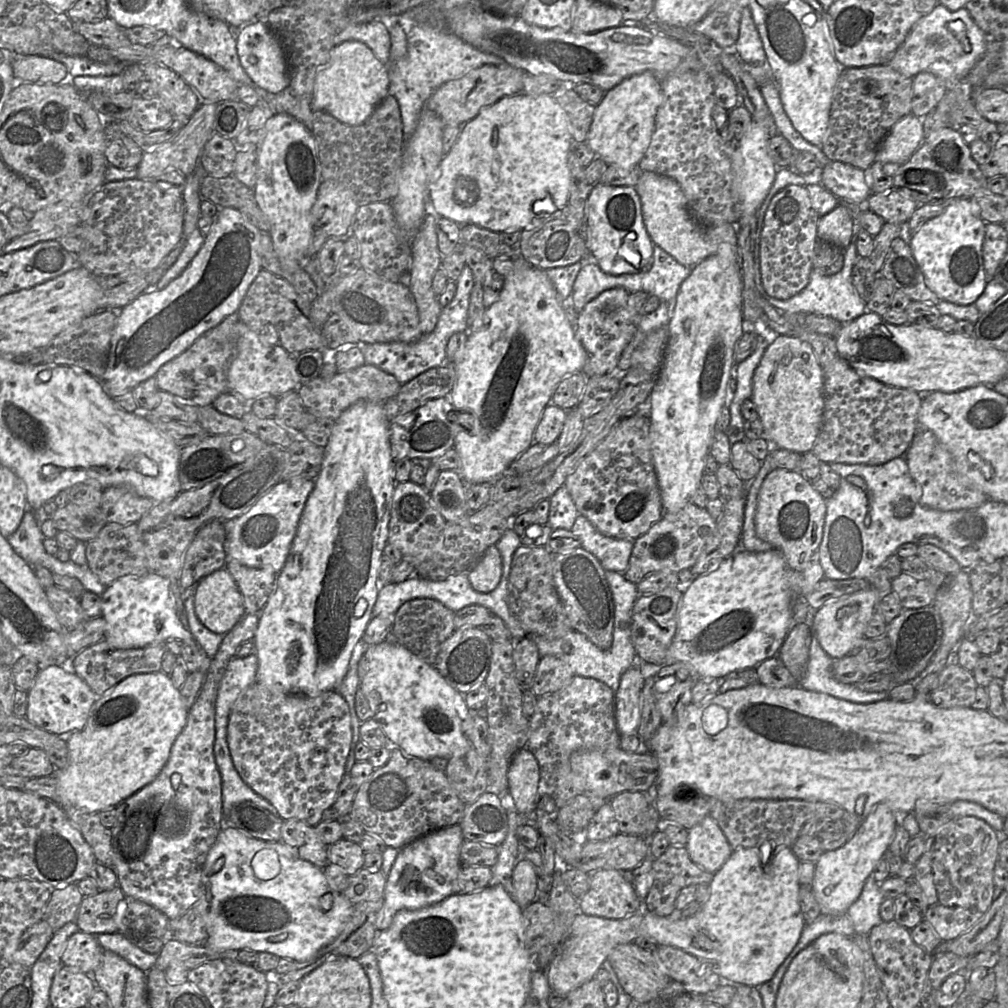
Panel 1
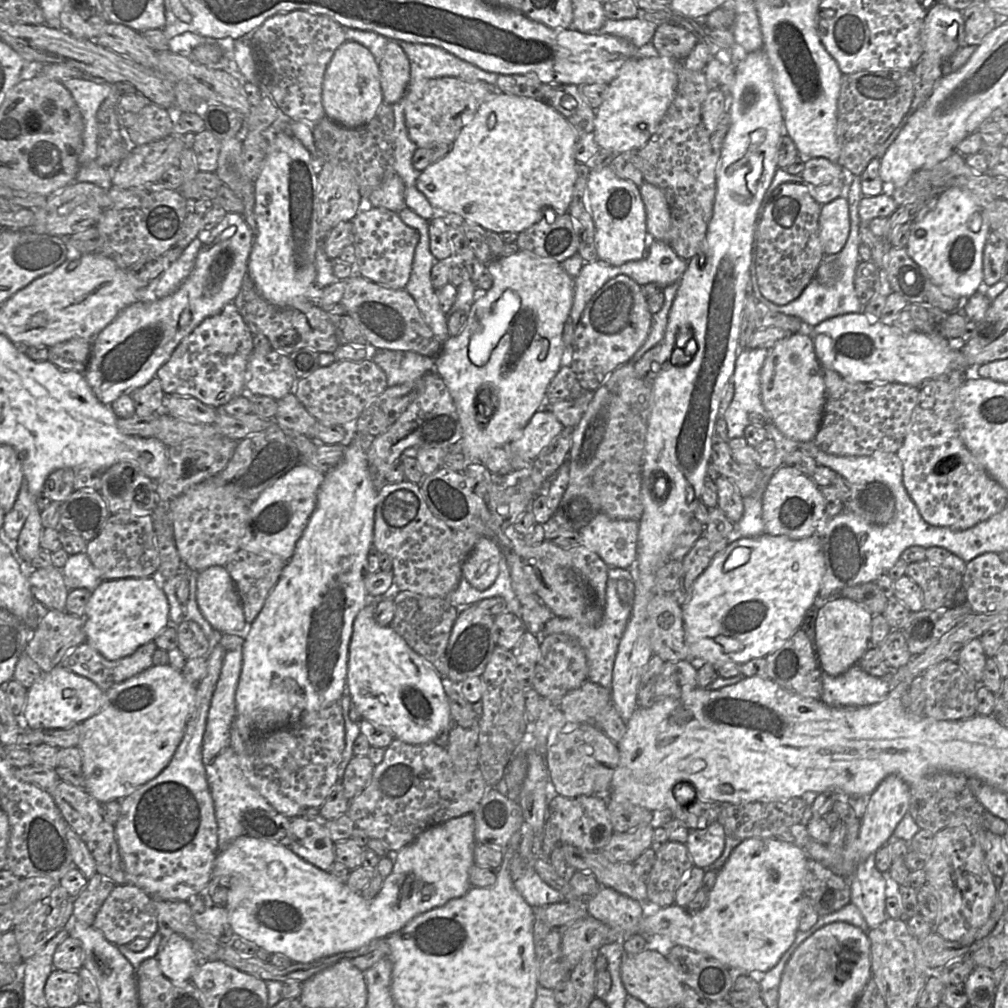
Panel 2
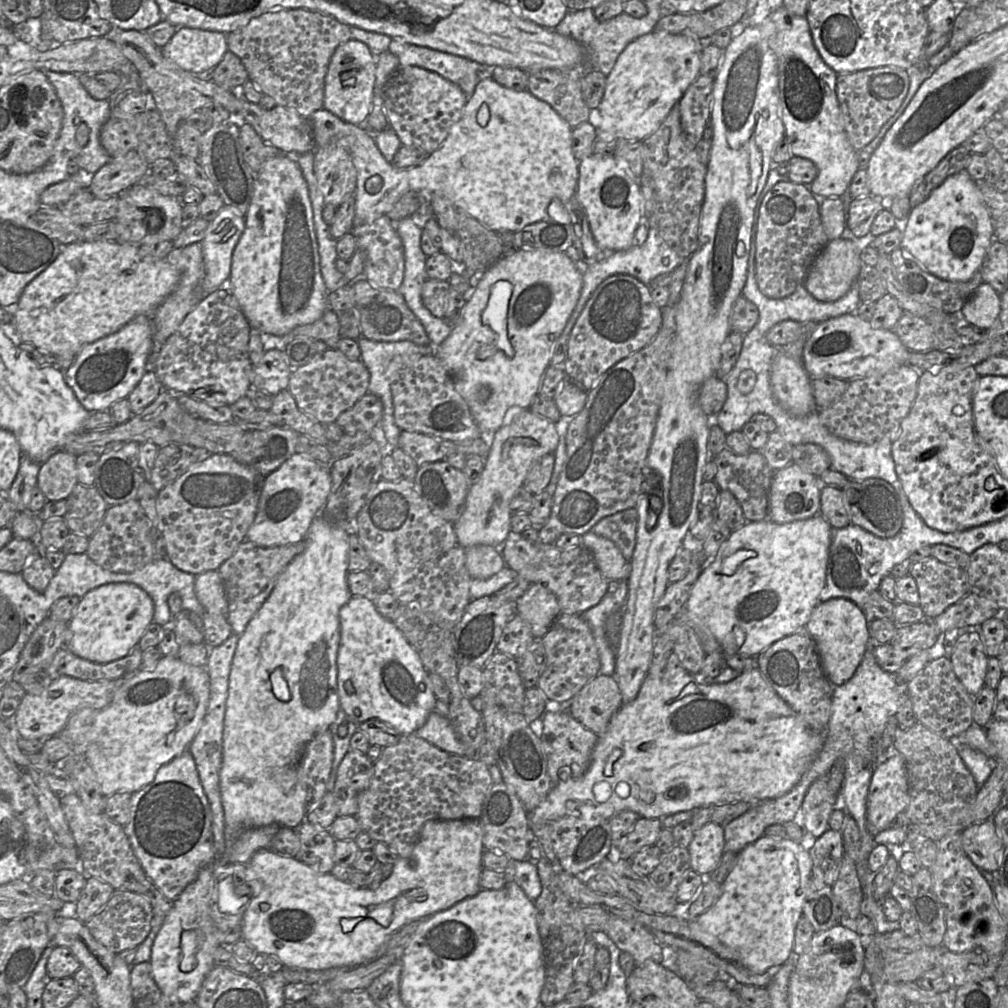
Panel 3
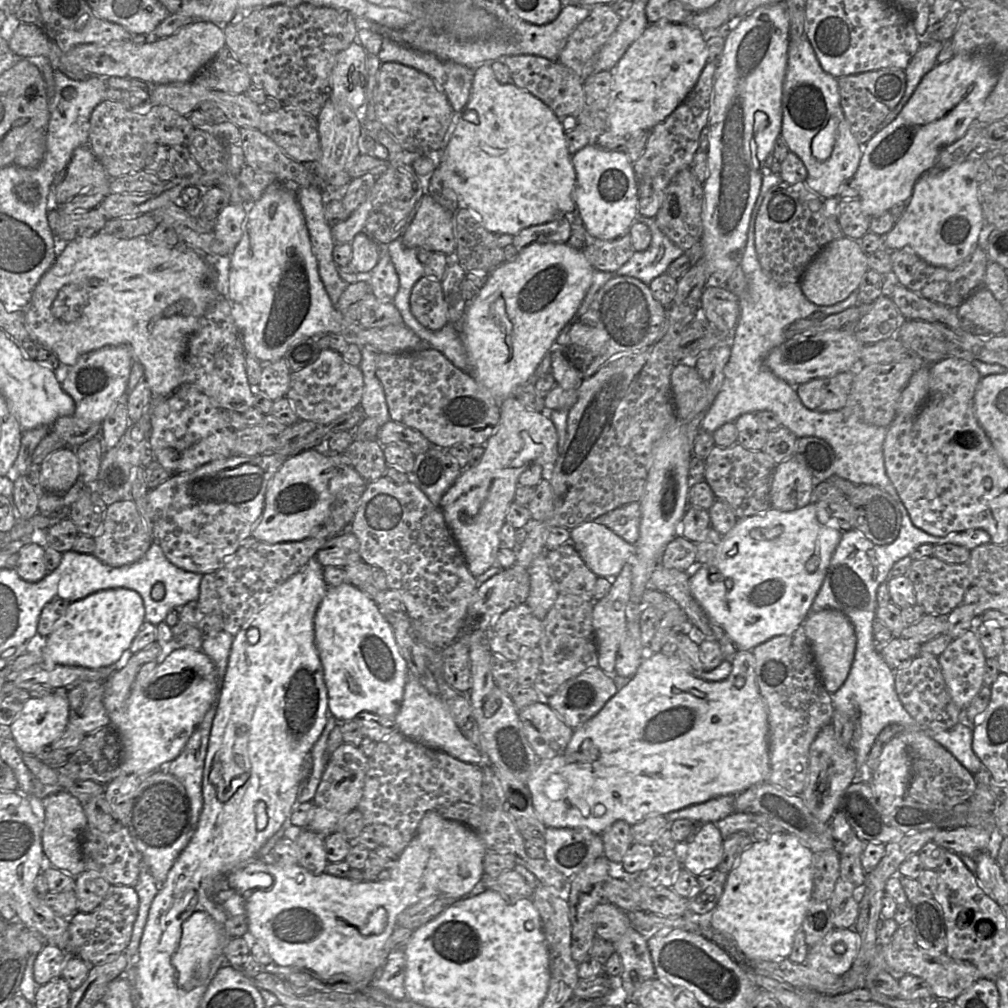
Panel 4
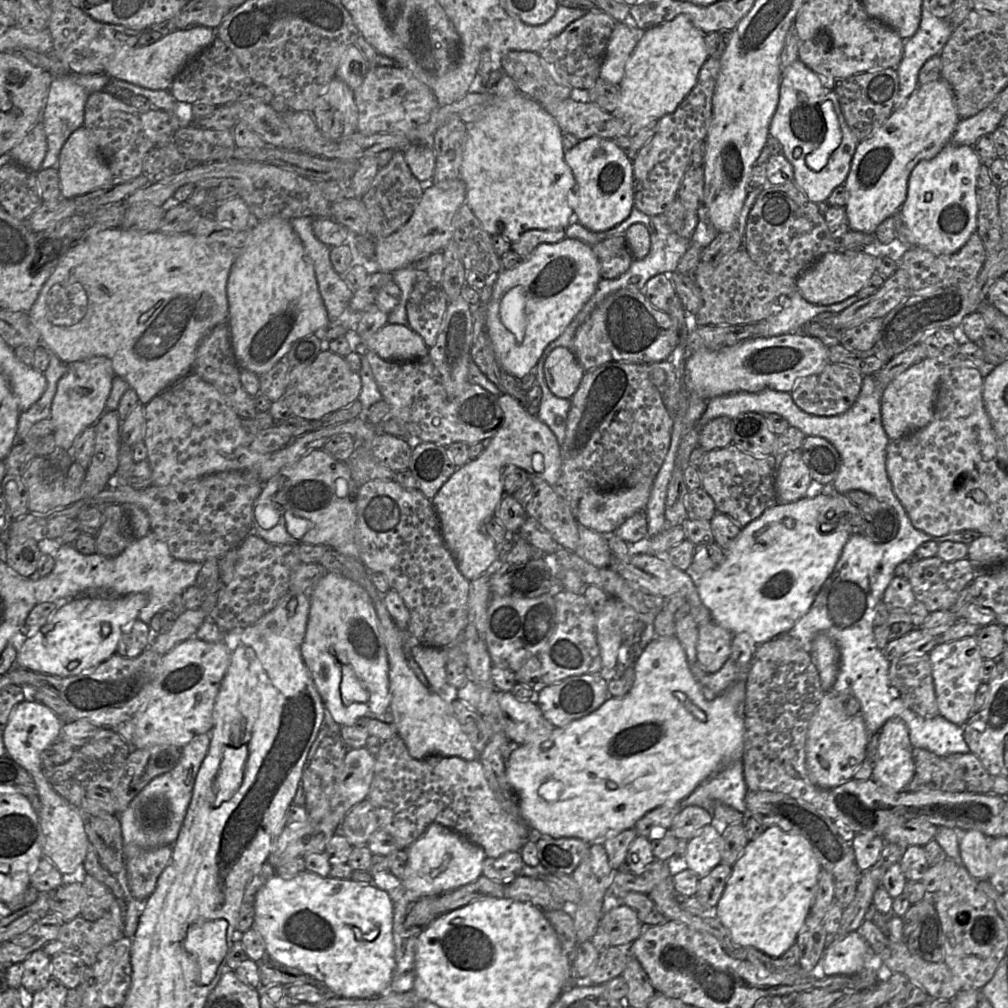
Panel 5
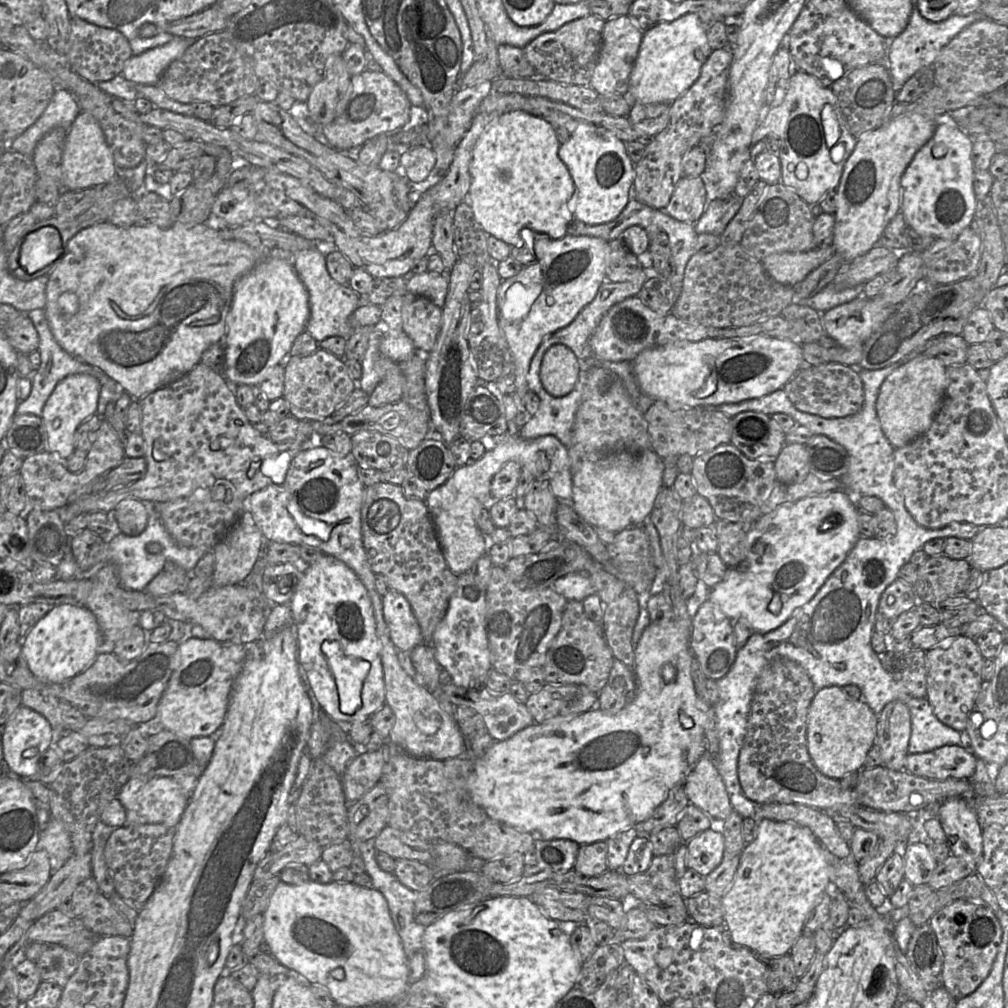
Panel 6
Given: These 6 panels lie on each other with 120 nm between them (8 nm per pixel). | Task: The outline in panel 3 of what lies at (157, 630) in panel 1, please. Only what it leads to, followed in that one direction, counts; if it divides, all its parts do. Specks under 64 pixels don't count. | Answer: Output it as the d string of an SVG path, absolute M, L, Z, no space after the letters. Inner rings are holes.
M134 583L101 585L85 594L68 623L71 638L67 644L75 655L91 662L106 664L127 656L153 622L154 602Z

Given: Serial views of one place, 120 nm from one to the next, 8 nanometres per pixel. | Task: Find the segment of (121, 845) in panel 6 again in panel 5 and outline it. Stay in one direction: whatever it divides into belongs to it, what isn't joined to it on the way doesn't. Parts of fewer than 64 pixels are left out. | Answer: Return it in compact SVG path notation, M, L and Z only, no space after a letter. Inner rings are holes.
M163 845L142 849L138 855L125 859L127 884L133 897L145 901L152 894L171 856L172 845Z

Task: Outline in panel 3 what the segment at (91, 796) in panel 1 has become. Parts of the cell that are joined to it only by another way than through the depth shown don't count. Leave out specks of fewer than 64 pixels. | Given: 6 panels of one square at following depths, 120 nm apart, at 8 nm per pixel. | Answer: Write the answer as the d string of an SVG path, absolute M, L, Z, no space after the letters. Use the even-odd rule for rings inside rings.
M163 656L157 667L153 671L140 671L133 677L126 679L122 687L116 692L111 704L101 710L95 720L92 729L89 732L89 740L84 747L84 755L96 774L99 784L101 785L102 793L105 797L119 792L133 794L151 783L155 778L158 769L188 750L189 745L193 741L195 735L199 731L210 701L210 677L207 667L196 667L184 663L179 657Z

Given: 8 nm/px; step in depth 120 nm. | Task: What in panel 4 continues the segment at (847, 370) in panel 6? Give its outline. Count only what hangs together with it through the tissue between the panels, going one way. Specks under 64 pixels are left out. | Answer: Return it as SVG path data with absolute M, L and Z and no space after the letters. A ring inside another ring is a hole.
M846 371L795 387L806 408L815 412L831 412L841 410L846 405L853 380L854 373Z

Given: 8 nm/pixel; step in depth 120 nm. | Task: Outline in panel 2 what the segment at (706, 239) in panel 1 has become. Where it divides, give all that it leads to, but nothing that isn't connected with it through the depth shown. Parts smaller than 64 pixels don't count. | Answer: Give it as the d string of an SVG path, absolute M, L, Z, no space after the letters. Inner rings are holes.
M645 181L639 190L646 210L647 232L655 240L667 241L671 227L671 213L665 193Z

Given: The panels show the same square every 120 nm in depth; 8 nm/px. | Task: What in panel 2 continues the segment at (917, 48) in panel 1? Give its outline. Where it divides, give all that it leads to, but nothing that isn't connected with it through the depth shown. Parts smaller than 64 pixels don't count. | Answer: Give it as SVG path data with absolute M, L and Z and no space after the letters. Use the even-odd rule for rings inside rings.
M943 2L933 6L924 19L921 43L924 52L937 52L942 59L952 56L958 49L966 46L962 12L949 8Z

